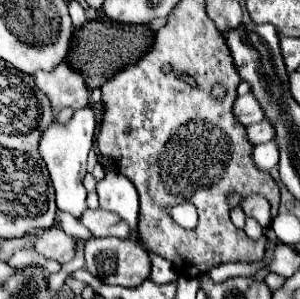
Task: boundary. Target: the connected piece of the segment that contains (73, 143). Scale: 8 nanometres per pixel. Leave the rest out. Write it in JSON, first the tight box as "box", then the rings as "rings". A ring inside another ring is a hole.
{"box":[38,108,96,218],"rings":[[[80,108],[74,112],[72,120],[66,124],[60,124],[58,120],[54,120],[52,126],[48,126],[48,130],[44,130],[44,134],[40,138],[38,150],[40,150],[42,160],[46,162],[52,186],[56,190],[58,210],[68,212],[76,218],[80,218],[82,212],[86,210],[86,188],[82,186],[82,180],[86,176],[86,160],[88,160],[88,152],[92,148],[94,130],[96,130],[94,112],[90,108]]]}

